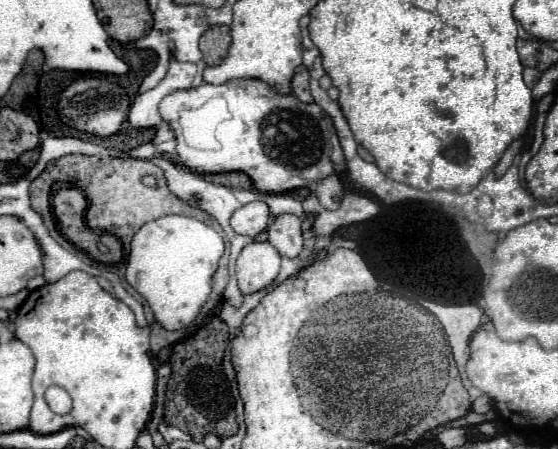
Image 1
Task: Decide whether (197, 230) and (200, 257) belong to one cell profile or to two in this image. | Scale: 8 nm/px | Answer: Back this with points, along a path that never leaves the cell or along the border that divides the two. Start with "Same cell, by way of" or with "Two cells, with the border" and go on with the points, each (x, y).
Same cell, by way of (195, 244)

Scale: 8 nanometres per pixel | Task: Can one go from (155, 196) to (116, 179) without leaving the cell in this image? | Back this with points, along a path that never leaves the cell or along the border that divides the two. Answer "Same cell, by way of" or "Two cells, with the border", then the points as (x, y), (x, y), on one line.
Same cell, by way of (137, 193)

